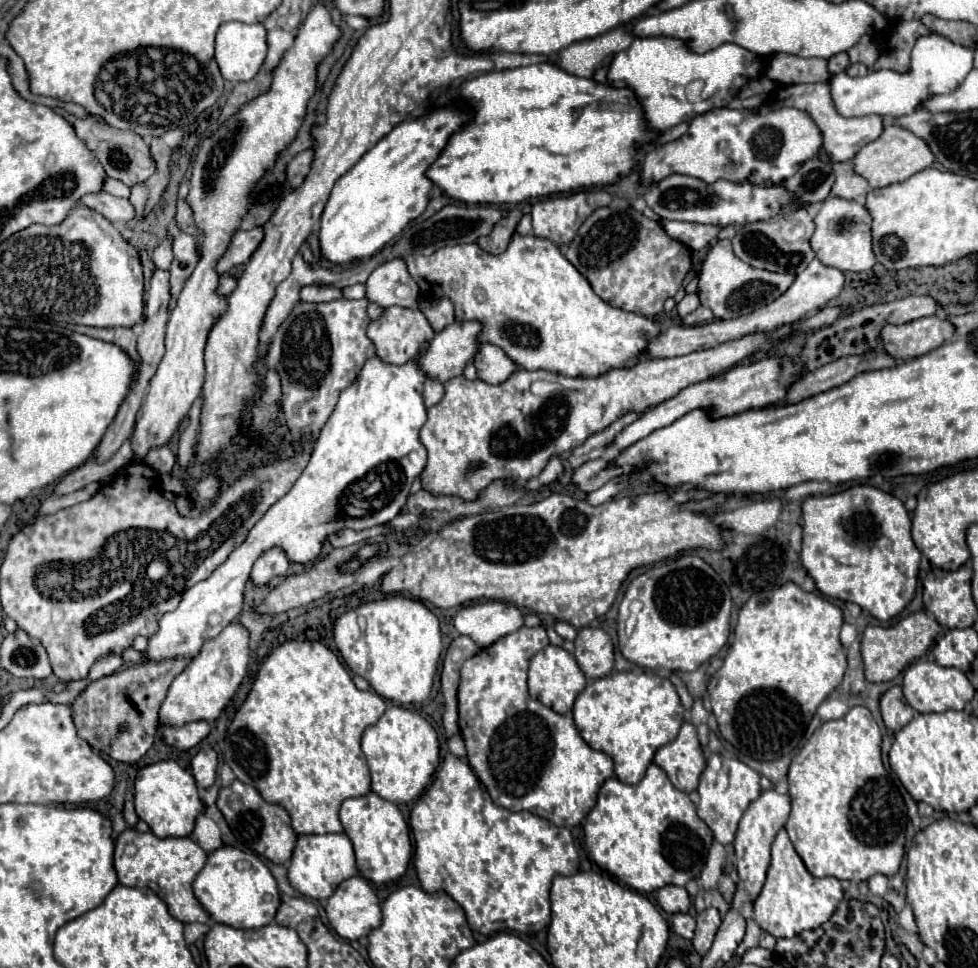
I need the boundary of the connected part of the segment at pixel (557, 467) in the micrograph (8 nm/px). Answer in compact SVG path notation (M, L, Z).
M558 456L550 458L550 460L548 460L548 464L546 464L546 468L542 470L542 474L538 476L540 484L552 484L552 482L562 474L562 470L564 470L564 466L562 466L560 458L558 458Z

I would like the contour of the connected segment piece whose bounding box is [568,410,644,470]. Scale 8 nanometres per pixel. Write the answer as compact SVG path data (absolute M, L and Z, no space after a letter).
M630 410L630 412L622 414L616 422L612 422L606 430L600 430L600 432L590 434L590 438L586 438L586 442L584 442L582 446L576 446L576 448L570 452L568 462L570 462L572 470L576 470L578 466L582 466L582 464L588 462L588 460L600 458L600 456L612 446L614 438L616 438L630 422L634 422L634 420L640 418L642 414L644 414L644 412L634 412L634 410Z

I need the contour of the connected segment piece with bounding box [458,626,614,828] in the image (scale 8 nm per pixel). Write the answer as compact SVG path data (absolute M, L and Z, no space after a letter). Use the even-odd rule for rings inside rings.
M542 626L520 630L502 636L488 648L482 648L478 654L468 658L460 670L460 686L458 686L458 724L462 738L468 750L468 762L480 782L486 786L492 800L510 810L522 812L528 810L540 818L550 820L556 826L578 826L590 808L596 804L598 790L606 778L614 774L612 758L604 752L592 750L582 736L578 734L574 720L554 712L542 702L534 700L528 694L526 672L530 658L548 644L546 630Z

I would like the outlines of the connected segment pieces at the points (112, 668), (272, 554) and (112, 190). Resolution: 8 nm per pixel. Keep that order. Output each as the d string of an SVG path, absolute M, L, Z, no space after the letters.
M106 654L106 656L98 658L94 662L94 666L90 668L90 680L94 682L94 680L98 680L102 676L108 676L108 674L116 672L120 666L122 666L122 658L118 654Z
M266 550L266 554L262 554L256 562L254 562L254 568L252 568L252 582L256 586L266 586L270 580L278 578L278 576L284 576L286 570L288 570L288 558L286 558L286 552L284 550Z
M112 178L106 180L106 184L104 184L104 192L112 194L112 196L116 196L116 198L130 198L130 188L128 188L126 184L118 182L118 180L112 180Z

